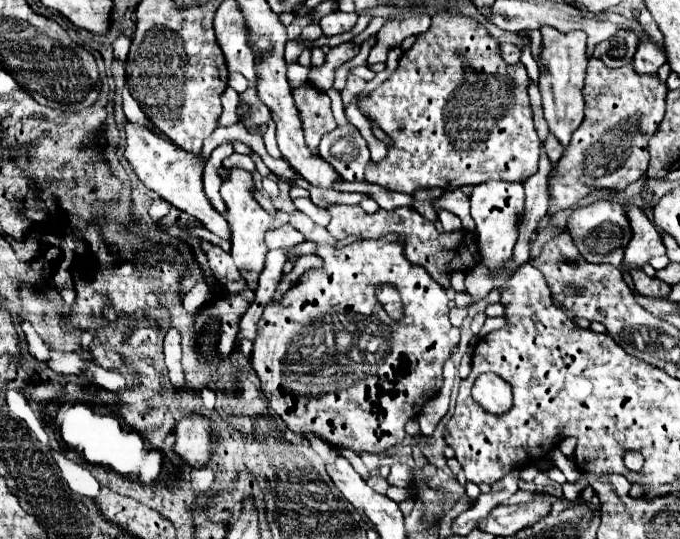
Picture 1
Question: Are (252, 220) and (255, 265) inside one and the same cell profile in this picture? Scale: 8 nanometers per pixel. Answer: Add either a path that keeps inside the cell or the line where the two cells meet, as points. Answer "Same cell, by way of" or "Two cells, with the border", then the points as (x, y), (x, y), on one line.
Same cell, by way of (253, 243)

